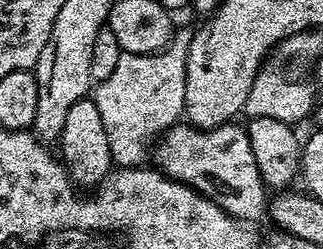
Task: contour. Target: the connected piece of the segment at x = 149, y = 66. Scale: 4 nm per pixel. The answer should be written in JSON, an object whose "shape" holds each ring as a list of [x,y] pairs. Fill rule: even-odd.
{"shape":[[[182,28],[175,29],[174,37],[170,39],[164,49],[155,54],[124,54],[116,63],[112,76],[108,80],[97,83],[93,87],[92,97],[96,109],[100,112],[100,120],[104,120],[104,132],[108,132],[108,148],[110,161],[118,168],[138,168],[147,161],[152,150],[152,140],[166,133],[183,117],[186,109],[184,100],[184,80],[186,79],[186,65],[190,51],[191,31]]]}

